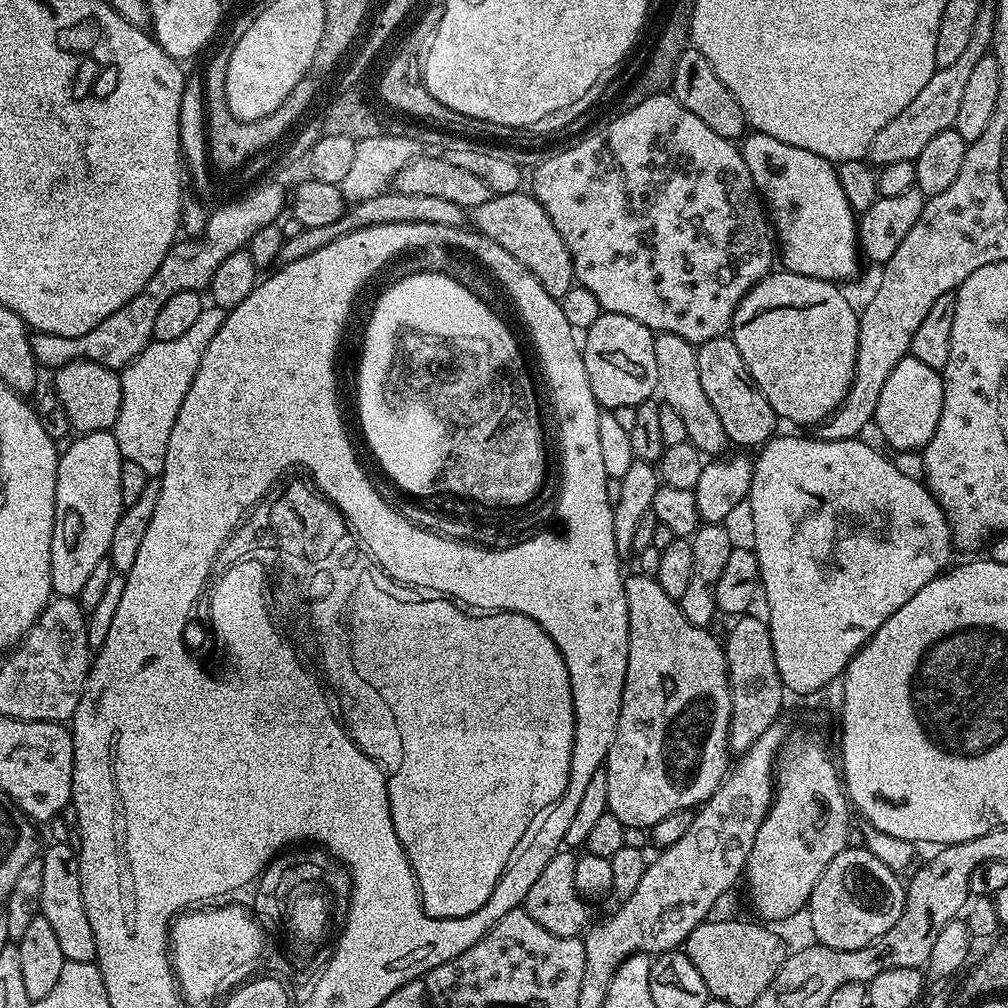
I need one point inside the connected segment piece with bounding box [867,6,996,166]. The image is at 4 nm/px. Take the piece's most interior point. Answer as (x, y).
(936, 108)

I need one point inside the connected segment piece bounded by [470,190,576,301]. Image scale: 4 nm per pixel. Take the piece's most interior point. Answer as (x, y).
(519, 224)

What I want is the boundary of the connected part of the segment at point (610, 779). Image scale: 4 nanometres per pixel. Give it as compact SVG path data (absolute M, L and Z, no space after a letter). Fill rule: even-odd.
M629 575L625 579L624 589L626 590L626 606L628 607L628 654L630 662L626 666L622 706L618 714L618 730L614 734L614 742L606 761L608 769L606 794L608 795L608 811L614 814L614 818L618 818L618 822L624 824L625 829L644 828L644 830L650 830L654 826L654 822L662 822L662 818L667 818L670 814L699 809L719 790L730 771L728 731L730 730L732 707L730 706L730 686L728 685L728 663L724 657L721 641L719 639L716 641L708 628L699 628L690 622L686 622L686 614L682 614L679 603L672 600L670 594L666 594L666 590L662 590L662 586L654 576Z

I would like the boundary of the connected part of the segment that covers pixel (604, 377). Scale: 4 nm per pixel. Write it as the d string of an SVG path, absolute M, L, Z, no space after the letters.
M601 311L600 317L583 333L586 378L590 378L590 390L601 409L632 410L644 400L653 399L658 382L658 362L654 358L655 341L654 333L642 326L642 322L626 318L626 314L605 311Z

